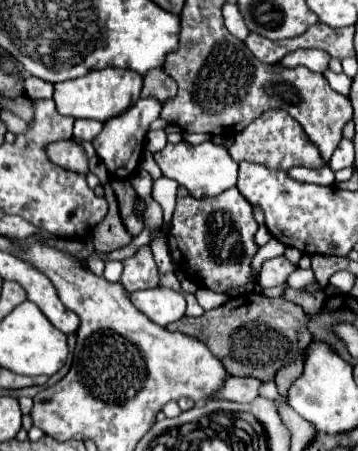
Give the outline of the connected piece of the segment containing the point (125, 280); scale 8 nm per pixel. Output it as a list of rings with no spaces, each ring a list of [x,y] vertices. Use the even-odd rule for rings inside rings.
[[[149,246],[139,248],[139,252],[133,258],[123,260],[123,266],[125,270],[121,276],[121,284],[127,288],[129,294],[141,288],[155,288],[159,284],[157,264],[153,260]]]

